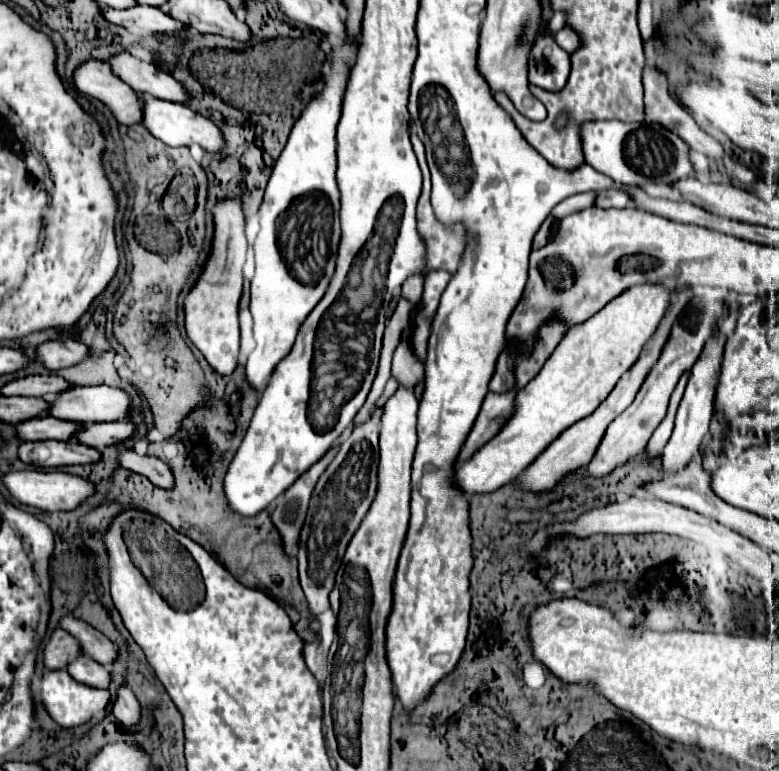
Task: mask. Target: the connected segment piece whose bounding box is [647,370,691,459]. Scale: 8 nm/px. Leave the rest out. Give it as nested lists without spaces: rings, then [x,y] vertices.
[[[690,370],[686,371],[680,377],[678,384],[670,397],[667,414],[656,428],[647,444],[649,459],[656,457],[663,452],[663,449],[672,434],[677,408],[683,397],[690,373]]]

